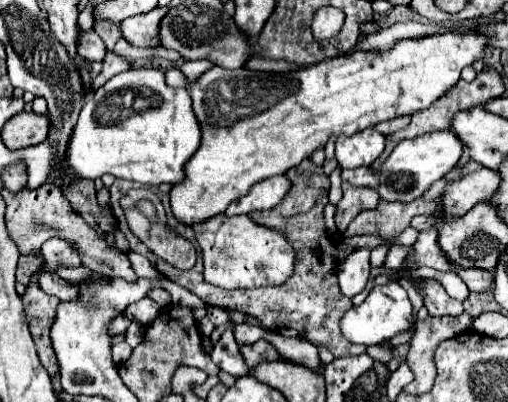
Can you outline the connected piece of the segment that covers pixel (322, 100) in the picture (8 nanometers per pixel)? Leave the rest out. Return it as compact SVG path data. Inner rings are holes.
M475 29L463 33L443 33L423 39L409 39L397 43L385 53L351 53L293 73L255 73L247 67L229 71L225 67L209 69L195 85L189 87L193 99L193 111L199 119L203 139L199 151L187 161L185 179L171 187L171 211L183 225L203 223L223 213L229 203L243 197L255 183L283 175L287 169L297 167L305 157L325 145L329 135L339 137L341 133L353 135L361 129L375 127L381 121L413 115L415 111L427 109L437 101L451 85L461 77L461 69L473 65L475 59L483 57L487 37Z

